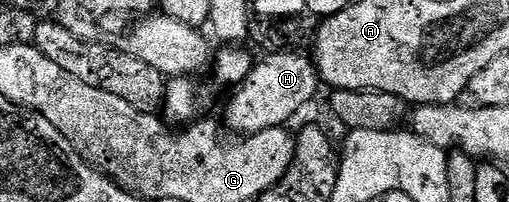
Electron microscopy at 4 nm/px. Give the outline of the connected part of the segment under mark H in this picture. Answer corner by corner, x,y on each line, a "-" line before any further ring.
274,52
256,62
249,76
231,94
226,124
237,134
261,132
271,128
283,128
316,96
316,87
322,81
316,74
311,55
304,52

